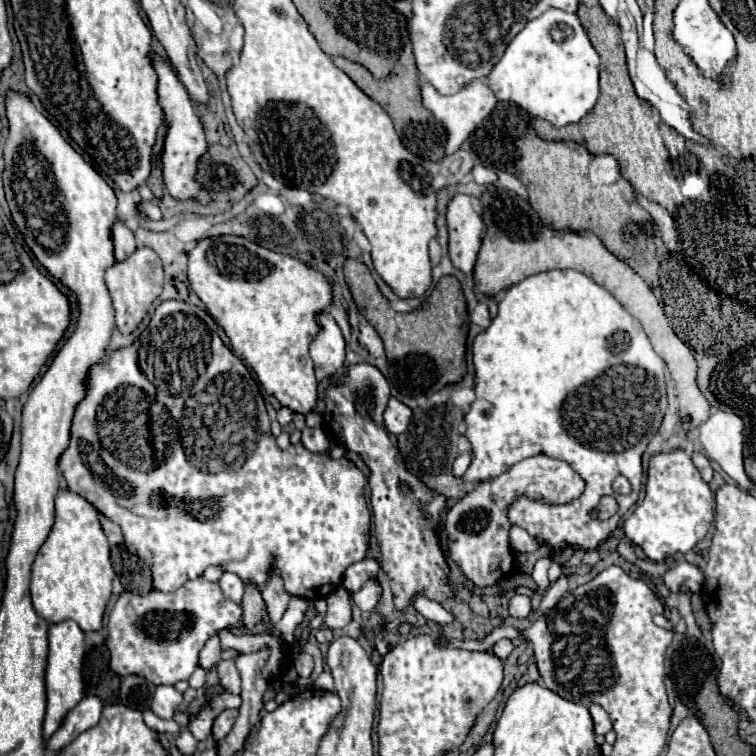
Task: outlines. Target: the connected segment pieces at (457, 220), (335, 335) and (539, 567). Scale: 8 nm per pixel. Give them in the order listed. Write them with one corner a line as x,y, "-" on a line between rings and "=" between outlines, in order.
456,194
446,206
446,224
450,234
450,258
452,264
464,274
472,274
476,256
482,244
482,218
472,208
472,200
466,194
=
330,314
318,316
318,324
322,332
314,338
310,346
310,356
316,366
316,378
318,382
332,378
346,360
346,344
342,338
342,332
338,324
334,324
334,318
=
544,556
544,558
540,558
538,562
536,562
536,566
534,566
534,572
532,572
532,578
534,578
534,582
536,582
536,594
542,594
548,586
550,586
550,580
548,580
548,566
550,566
550,556

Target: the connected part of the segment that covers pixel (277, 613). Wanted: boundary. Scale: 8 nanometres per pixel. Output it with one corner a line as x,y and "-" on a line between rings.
272,570
272,578
268,580
268,584
266,584
264,592
262,592
262,598
266,602
266,612
268,612
270,624
280,622
280,618
282,618
286,606
288,606
290,596
282,588
282,580
280,580
280,576
278,576
276,570

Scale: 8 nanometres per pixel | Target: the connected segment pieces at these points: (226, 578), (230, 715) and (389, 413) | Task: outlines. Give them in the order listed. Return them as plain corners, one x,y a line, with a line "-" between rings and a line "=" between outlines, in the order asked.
224,572
222,578
218,580
218,586
222,588
226,598
230,598
236,604
240,604
242,594
244,594
244,582
238,576
234,576
232,572
=
224,710
224,712
216,718
216,722
214,722
212,736
214,736
216,740
222,740
222,738
230,732
230,728
232,728
236,716
238,716
238,710
=
390,398
386,410
384,410
384,426
390,434
402,434
406,428
408,428
408,422
410,422
410,416
412,416
412,410
398,402
396,398

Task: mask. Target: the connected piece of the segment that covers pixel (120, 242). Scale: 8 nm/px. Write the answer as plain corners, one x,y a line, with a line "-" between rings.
114,222
112,228
112,236
114,236
114,250
116,250
116,260
122,262
126,260
134,250
136,250
136,240
132,230
124,224
124,222

